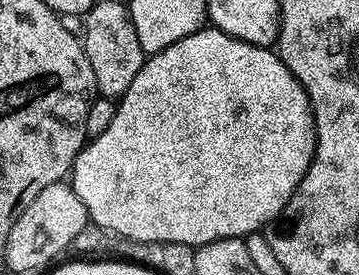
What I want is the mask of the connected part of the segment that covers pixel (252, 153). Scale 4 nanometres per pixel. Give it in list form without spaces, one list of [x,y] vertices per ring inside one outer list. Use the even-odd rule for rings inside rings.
[[[204,27],[198,29],[193,35],[181,39],[169,47],[165,47],[161,52],[150,54],[150,56],[144,60],[141,71],[137,71],[137,79],[133,79],[133,83],[129,83],[129,91],[125,91],[122,97],[118,98],[115,106],[115,114],[113,115],[113,123],[109,123],[109,127],[105,127],[105,131],[101,131],[101,135],[90,138],[77,155],[77,159],[74,165],[72,165],[69,174],[69,184],[71,188],[75,190],[77,199],[81,199],[81,203],[85,203],[88,218],[90,218],[94,224],[100,225],[102,228],[107,228],[109,231],[119,233],[121,236],[128,237],[131,240],[168,241],[169,243],[177,243],[178,245],[198,247],[200,245],[207,245],[209,242],[216,241],[217,239],[225,239],[226,237],[246,238],[247,234],[260,232],[264,227],[272,224],[275,218],[278,217],[279,212],[285,207],[285,203],[289,203],[293,191],[297,191],[297,187],[301,183],[305,171],[309,171],[314,154],[315,120],[311,114],[311,104],[307,98],[307,92],[303,90],[298,79],[291,74],[289,67],[285,67],[285,63],[279,58],[278,52],[272,51],[270,48],[262,45],[250,45],[247,41],[231,37],[227,33],[222,33],[217,28]]]

